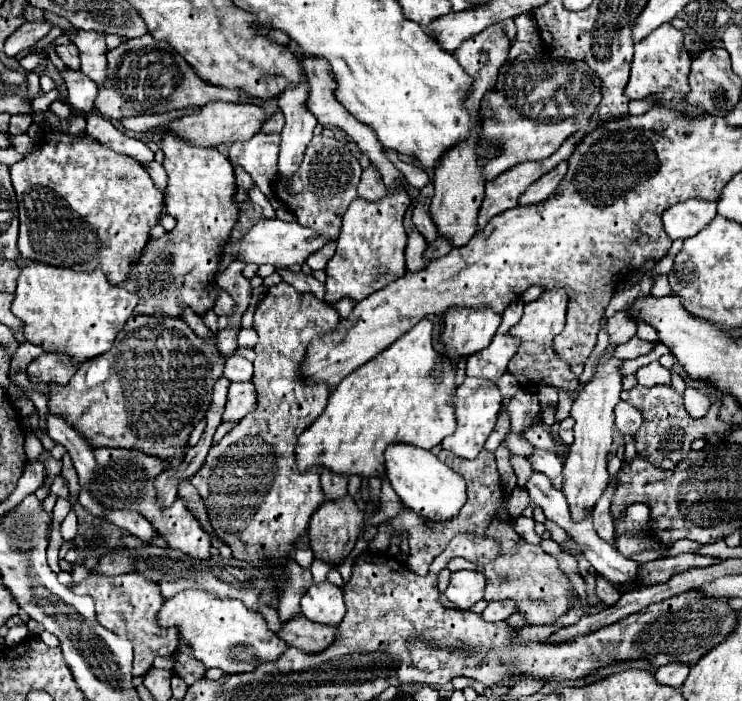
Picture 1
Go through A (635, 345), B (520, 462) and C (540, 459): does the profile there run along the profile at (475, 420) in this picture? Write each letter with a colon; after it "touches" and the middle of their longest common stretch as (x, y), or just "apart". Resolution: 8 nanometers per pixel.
A: apart
B: apart
C: apart

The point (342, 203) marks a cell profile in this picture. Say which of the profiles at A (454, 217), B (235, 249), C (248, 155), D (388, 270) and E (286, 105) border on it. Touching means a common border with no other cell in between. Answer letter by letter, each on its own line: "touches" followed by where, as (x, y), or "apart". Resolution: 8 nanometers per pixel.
A: apart
B: touches (313, 230)
C: touches (273, 187)
D: touches (342, 217)
E: touches (302, 159)

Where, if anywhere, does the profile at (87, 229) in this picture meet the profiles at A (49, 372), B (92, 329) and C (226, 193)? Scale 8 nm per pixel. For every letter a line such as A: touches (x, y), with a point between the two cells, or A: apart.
A: apart
B: touches (77, 271)
C: touches (140, 254)

